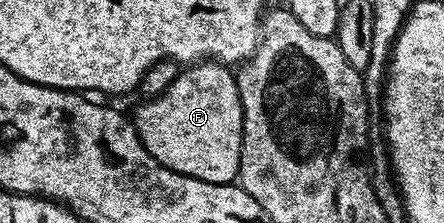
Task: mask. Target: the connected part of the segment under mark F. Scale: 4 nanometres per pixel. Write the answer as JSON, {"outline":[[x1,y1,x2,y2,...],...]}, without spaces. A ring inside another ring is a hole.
{"outline":[[198,61,182,71,185,72,162,95,143,104,135,114,141,144,155,161,175,173,208,183,233,183,241,169,241,98,234,72,216,61]]}

